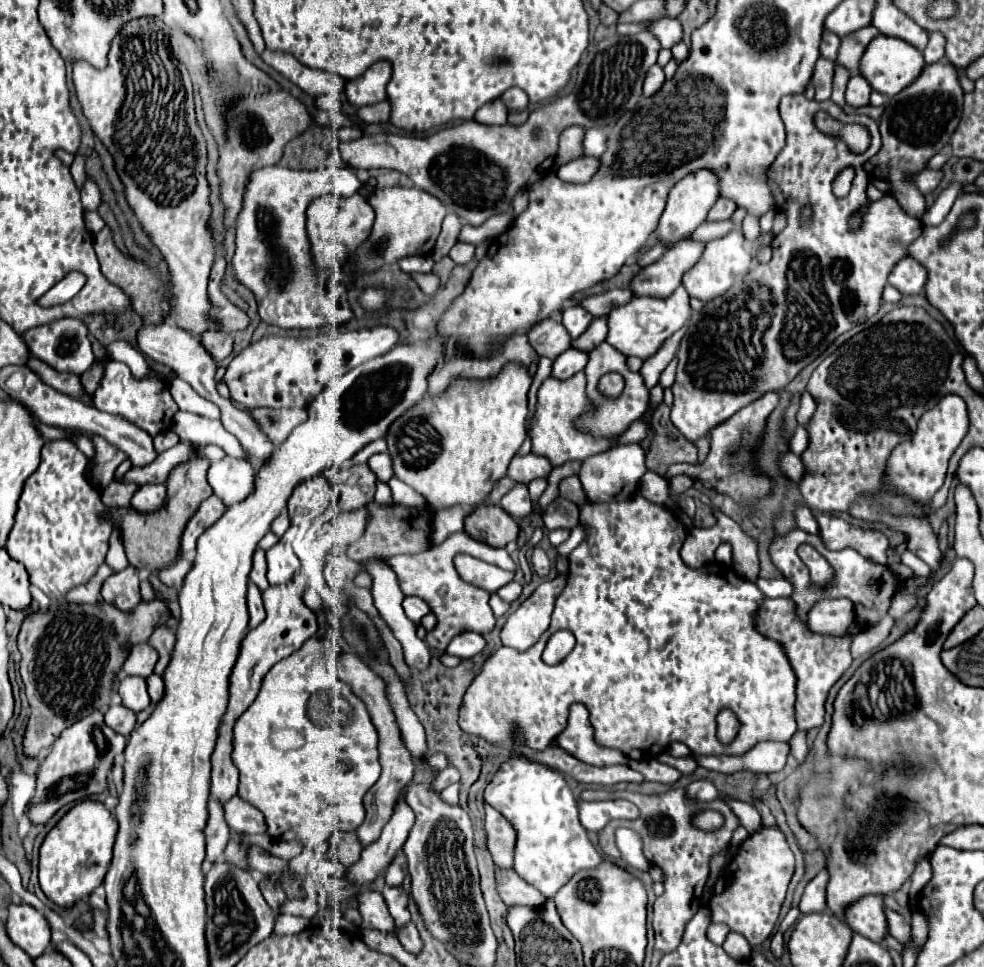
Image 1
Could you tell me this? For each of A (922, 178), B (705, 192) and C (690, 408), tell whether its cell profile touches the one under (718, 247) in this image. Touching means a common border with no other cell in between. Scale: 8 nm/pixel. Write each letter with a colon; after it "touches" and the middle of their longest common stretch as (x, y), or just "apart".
A: apart
B: apart
C: touches (731, 286)

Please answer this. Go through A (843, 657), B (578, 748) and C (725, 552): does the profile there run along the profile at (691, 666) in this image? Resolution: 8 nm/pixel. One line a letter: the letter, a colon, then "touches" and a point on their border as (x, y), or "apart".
A: touches (785, 655)
B: touches (593, 729)
C: touches (722, 563)

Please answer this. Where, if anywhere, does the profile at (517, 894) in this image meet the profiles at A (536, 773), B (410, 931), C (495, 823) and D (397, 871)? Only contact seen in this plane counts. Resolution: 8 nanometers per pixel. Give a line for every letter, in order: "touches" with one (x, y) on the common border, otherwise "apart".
A: touches (529, 883)
B: apart
C: touches (504, 867)
D: apart

